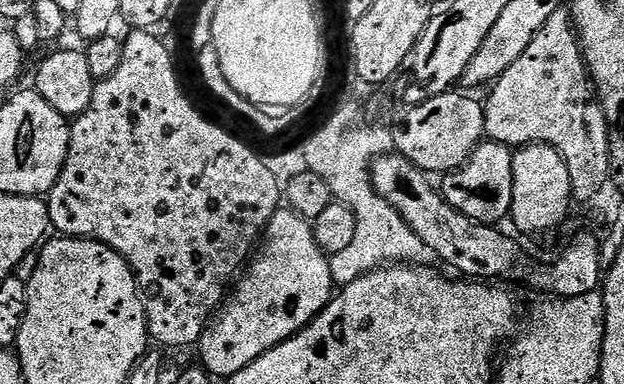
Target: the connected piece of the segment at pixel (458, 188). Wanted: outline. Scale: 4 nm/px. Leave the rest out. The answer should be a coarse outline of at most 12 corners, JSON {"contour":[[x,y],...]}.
{"contour":[[483,140],[441,178],[442,198],[478,224],[512,207],[515,150]]}

